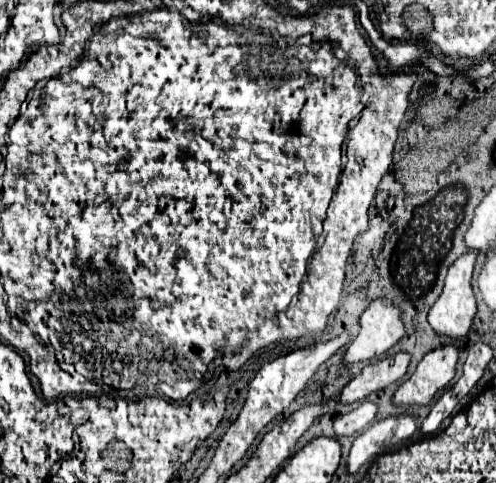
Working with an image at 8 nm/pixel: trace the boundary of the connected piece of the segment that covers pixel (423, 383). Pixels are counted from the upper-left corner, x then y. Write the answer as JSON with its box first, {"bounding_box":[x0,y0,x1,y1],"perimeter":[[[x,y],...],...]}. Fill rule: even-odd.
{"bounding_box":[393,345,459,407],"perimeter":[[[443,345],[427,353],[417,365],[415,373],[399,385],[393,403],[407,407],[429,405],[435,393],[449,385],[449,381],[455,377],[457,359],[459,359],[457,345]]]}

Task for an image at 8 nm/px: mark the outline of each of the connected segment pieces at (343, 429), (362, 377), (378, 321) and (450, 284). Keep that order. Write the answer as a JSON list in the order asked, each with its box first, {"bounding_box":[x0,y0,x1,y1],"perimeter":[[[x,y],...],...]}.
[{"bounding_box":[335,401,377,437],"perimeter":[[[363,401],[353,411],[349,411],[349,413],[335,419],[335,433],[339,437],[361,433],[363,429],[367,429],[373,423],[375,415],[377,415],[377,405],[371,403],[371,401]]]},{"bounding_box":[339,351,411,403],"perimeter":[[[399,351],[395,355],[381,359],[381,361],[369,363],[357,377],[353,377],[343,387],[339,401],[341,403],[355,403],[355,401],[361,401],[361,399],[369,397],[371,393],[385,389],[387,385],[399,381],[401,377],[405,377],[409,361],[411,361],[411,355],[405,351]]]},{"bounding_box":[343,299,405,365],"perimeter":[[[373,299],[361,315],[361,331],[347,347],[343,363],[351,365],[359,361],[371,361],[397,345],[405,335],[401,313],[401,307],[393,305],[391,301]]]},{"bounding_box":[429,251,479,339],"perimeter":[[[467,251],[465,255],[461,255],[447,273],[447,281],[443,287],[441,297],[435,301],[435,305],[429,311],[429,323],[431,327],[439,333],[439,335],[449,335],[453,339],[457,337],[465,337],[467,331],[471,329],[473,317],[477,313],[477,301],[473,295],[473,287],[471,287],[471,279],[473,279],[473,267],[475,267],[475,259],[477,259],[479,251]]]}]

